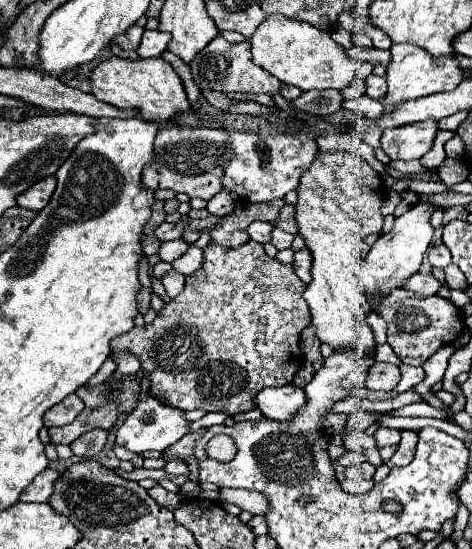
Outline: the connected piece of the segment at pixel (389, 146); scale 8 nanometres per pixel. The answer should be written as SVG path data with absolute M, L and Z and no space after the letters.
M422 121L382 133L382 151L390 159L420 159L430 151L438 131L438 121Z

